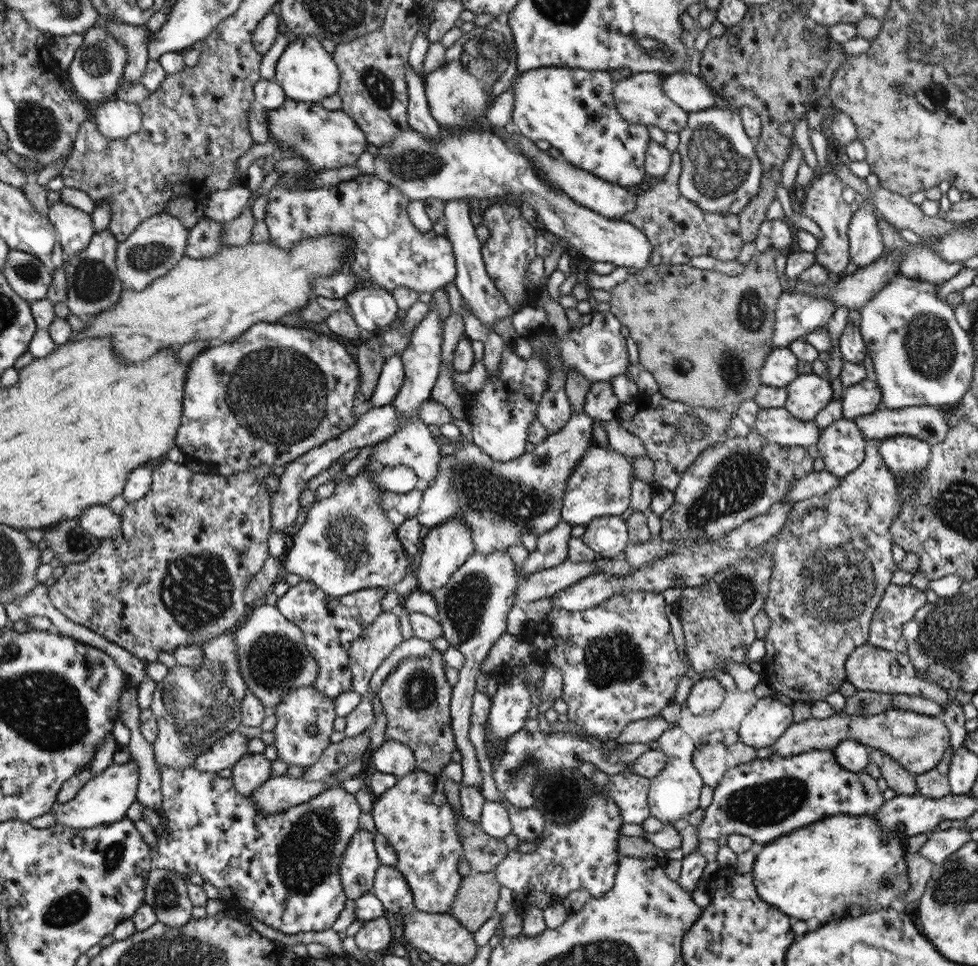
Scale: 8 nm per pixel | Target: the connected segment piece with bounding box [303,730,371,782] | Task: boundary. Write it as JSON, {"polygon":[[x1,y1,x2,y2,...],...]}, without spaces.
{"polygon":[[365,730,358,736,330,744,320,759,307,768,303,774,304,780,308,782,322,780,324,776,332,775,334,771,348,765,352,759,360,757,369,750,370,734,369,730]]}

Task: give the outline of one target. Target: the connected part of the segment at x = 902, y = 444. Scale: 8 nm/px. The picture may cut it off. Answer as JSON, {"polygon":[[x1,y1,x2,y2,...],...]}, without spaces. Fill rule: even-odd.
{"polygon":[[910,436,887,438,878,444,878,451,896,478,924,471,931,458,931,446]]}

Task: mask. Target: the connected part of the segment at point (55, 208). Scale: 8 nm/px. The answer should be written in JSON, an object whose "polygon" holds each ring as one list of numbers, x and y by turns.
{"polygon":[[63,202,51,205,48,218,56,229,67,258,86,249,96,233,91,214]]}

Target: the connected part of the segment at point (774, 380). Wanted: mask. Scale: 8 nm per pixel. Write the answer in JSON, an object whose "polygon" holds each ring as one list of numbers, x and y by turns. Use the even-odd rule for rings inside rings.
{"polygon":[[780,347,770,351,764,365,760,367,760,383,762,385,785,388,799,375,796,368,797,356,788,347]]}

